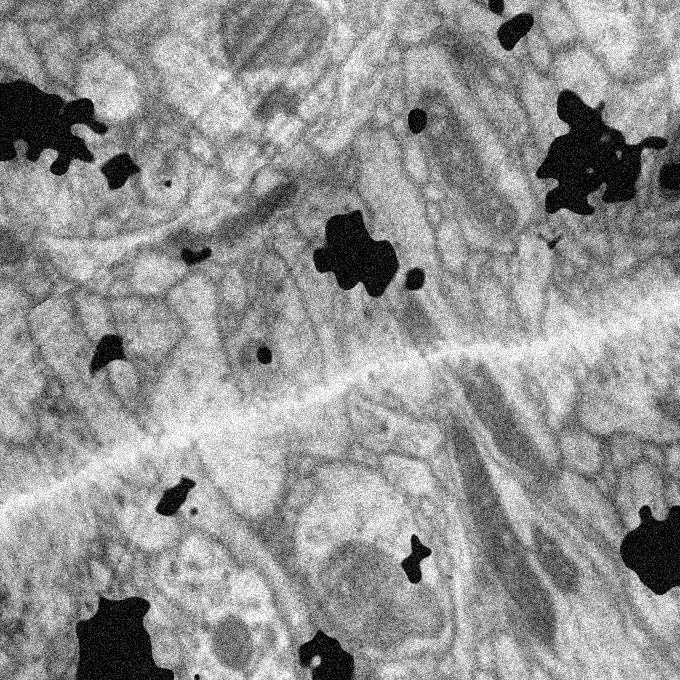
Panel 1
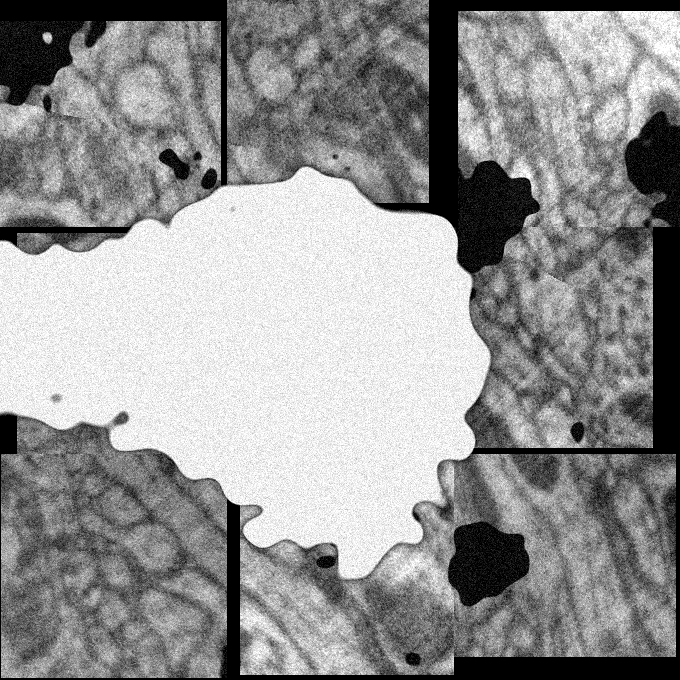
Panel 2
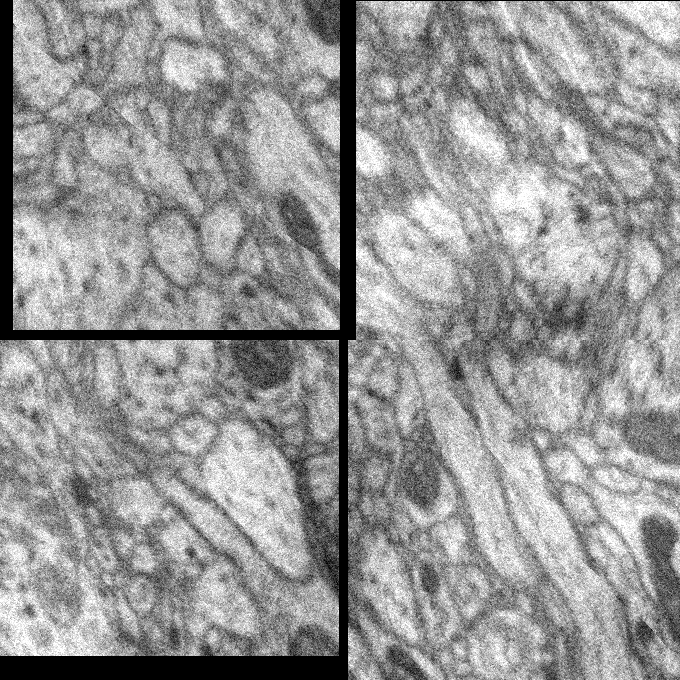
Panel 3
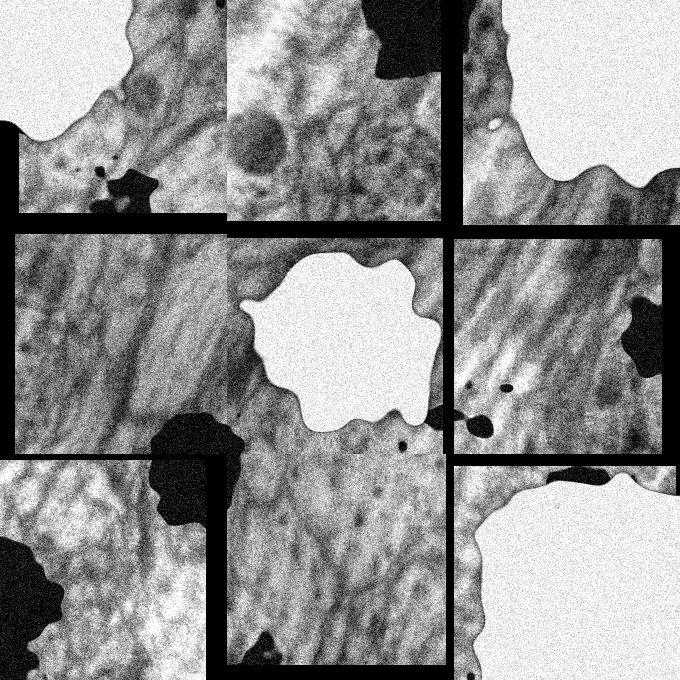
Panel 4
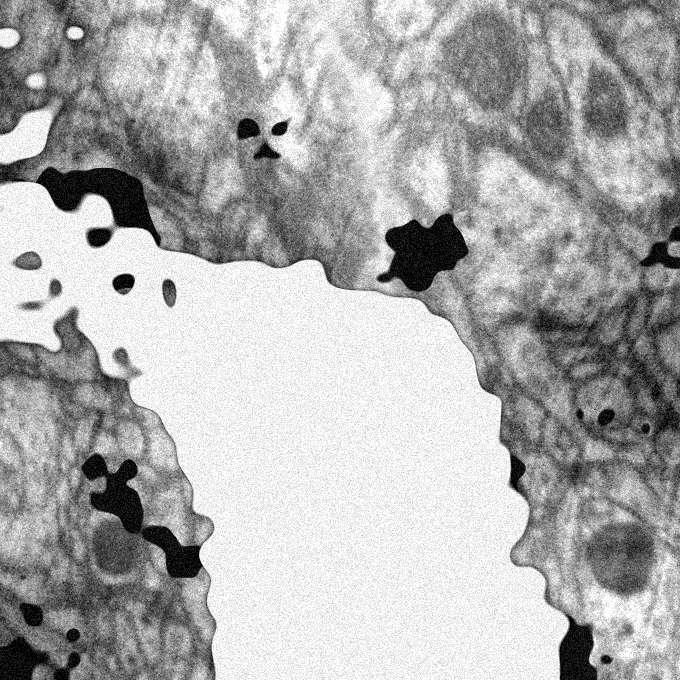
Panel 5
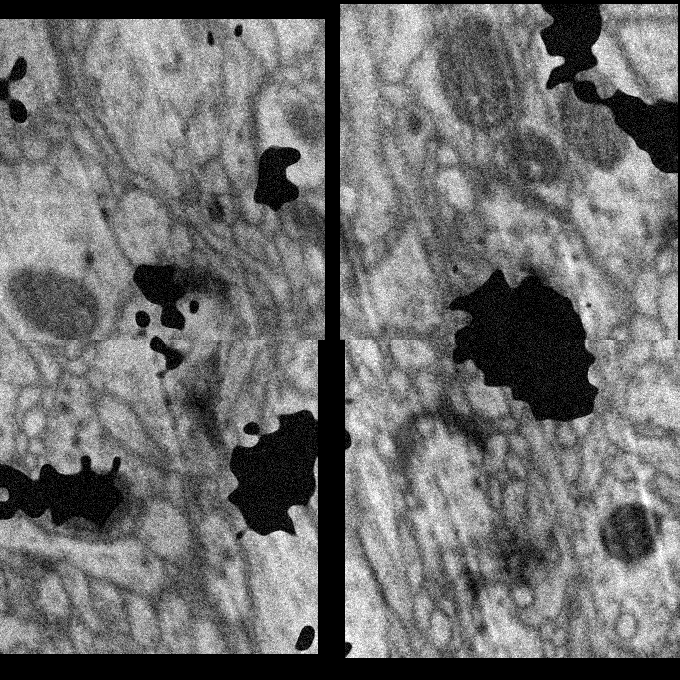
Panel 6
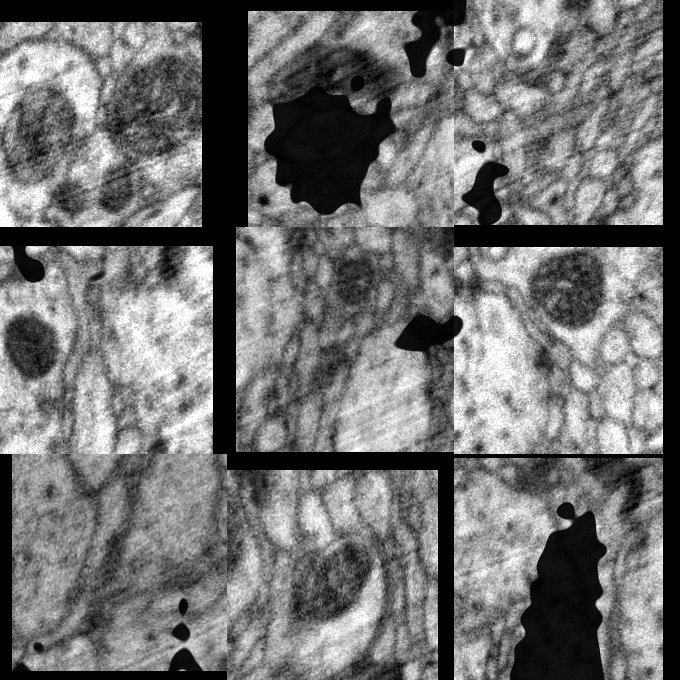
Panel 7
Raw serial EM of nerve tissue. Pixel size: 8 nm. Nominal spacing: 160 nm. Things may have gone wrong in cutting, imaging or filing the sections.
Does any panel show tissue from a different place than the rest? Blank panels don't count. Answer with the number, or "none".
none

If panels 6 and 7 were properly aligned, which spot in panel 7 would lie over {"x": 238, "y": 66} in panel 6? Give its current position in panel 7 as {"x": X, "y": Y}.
{"x": 407, "y": 518}

